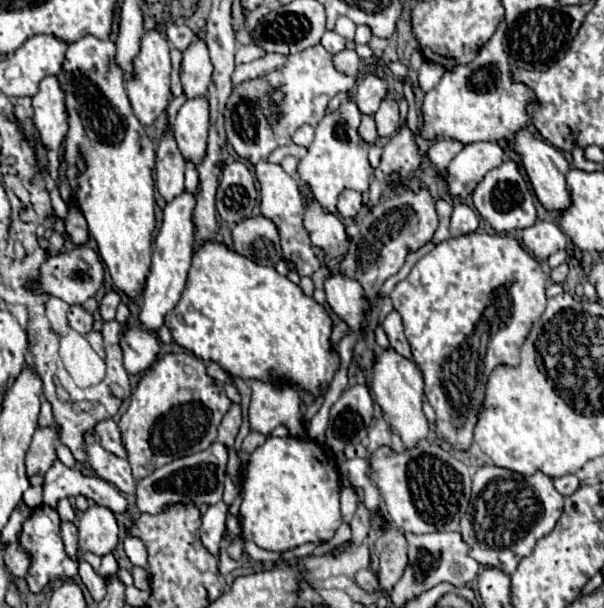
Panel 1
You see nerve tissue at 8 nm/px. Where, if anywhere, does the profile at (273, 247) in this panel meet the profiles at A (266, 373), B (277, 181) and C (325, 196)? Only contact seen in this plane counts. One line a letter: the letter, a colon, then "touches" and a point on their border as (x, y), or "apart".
A: touches (252, 259)
B: touches (277, 230)
C: apart

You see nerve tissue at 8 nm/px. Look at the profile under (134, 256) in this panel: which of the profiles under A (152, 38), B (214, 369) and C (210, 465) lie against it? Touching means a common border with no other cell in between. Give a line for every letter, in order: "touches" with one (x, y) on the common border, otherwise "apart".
A: touches (131, 107)
B: apart
C: apart

